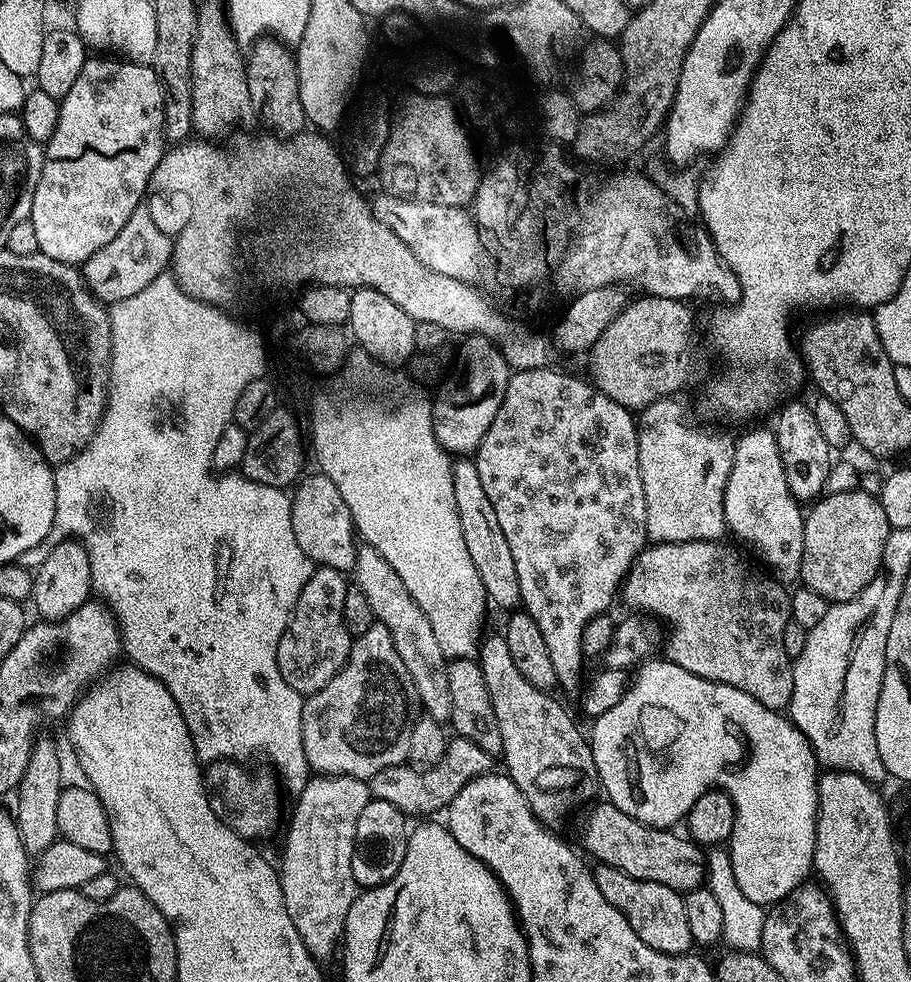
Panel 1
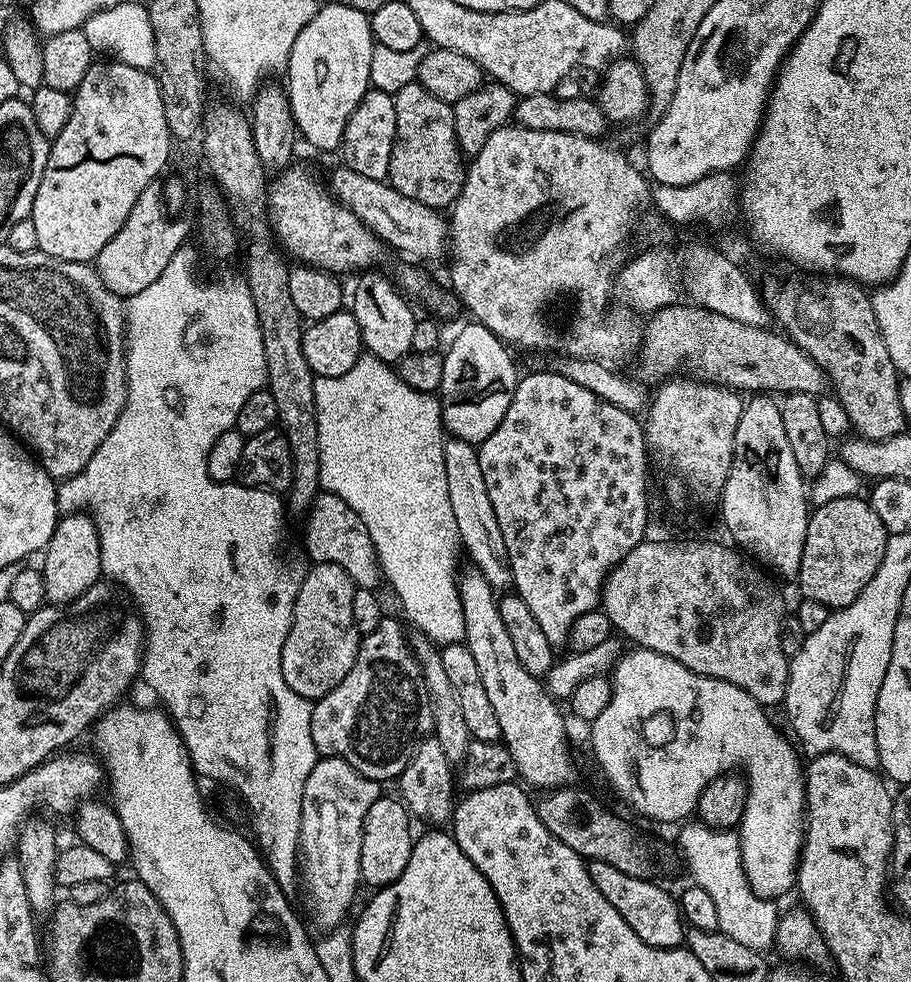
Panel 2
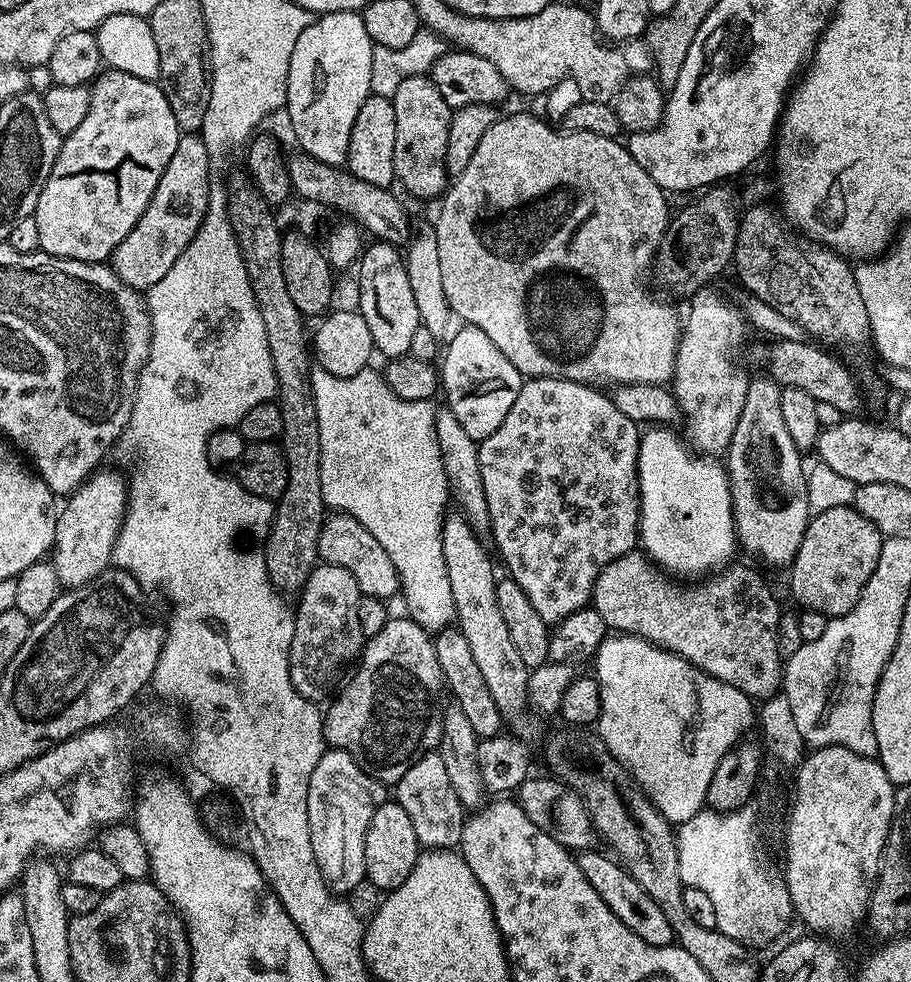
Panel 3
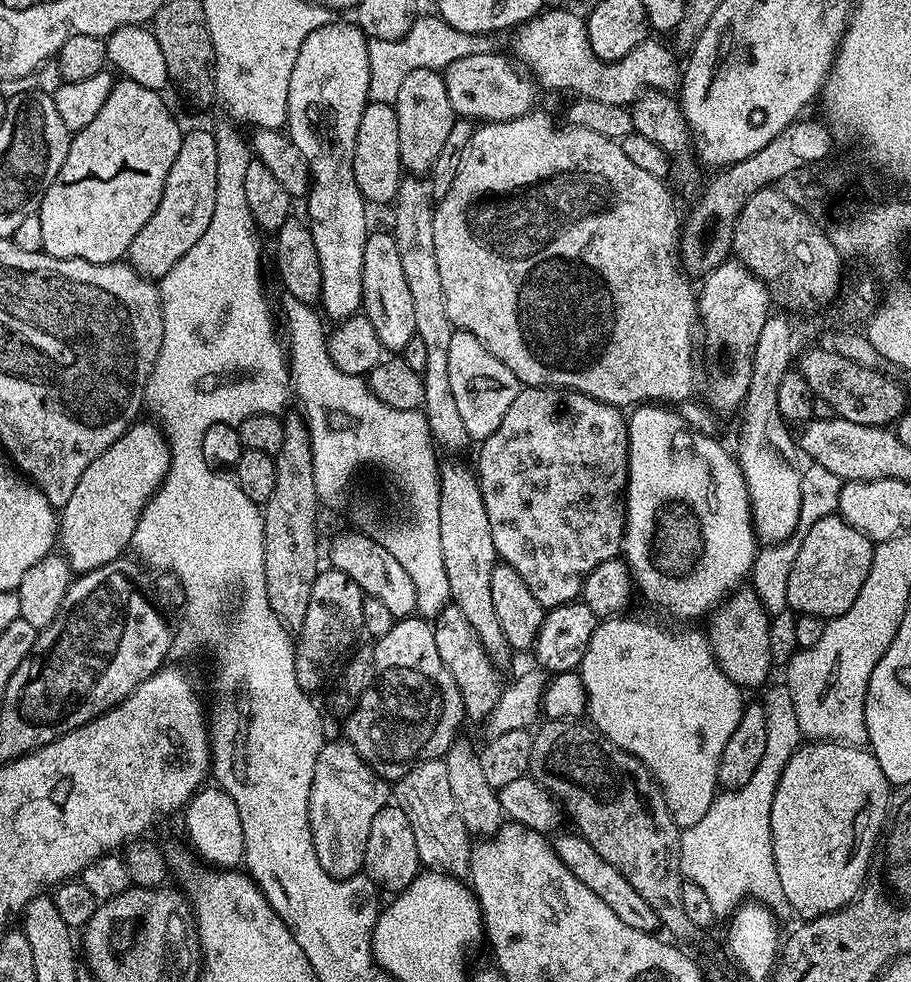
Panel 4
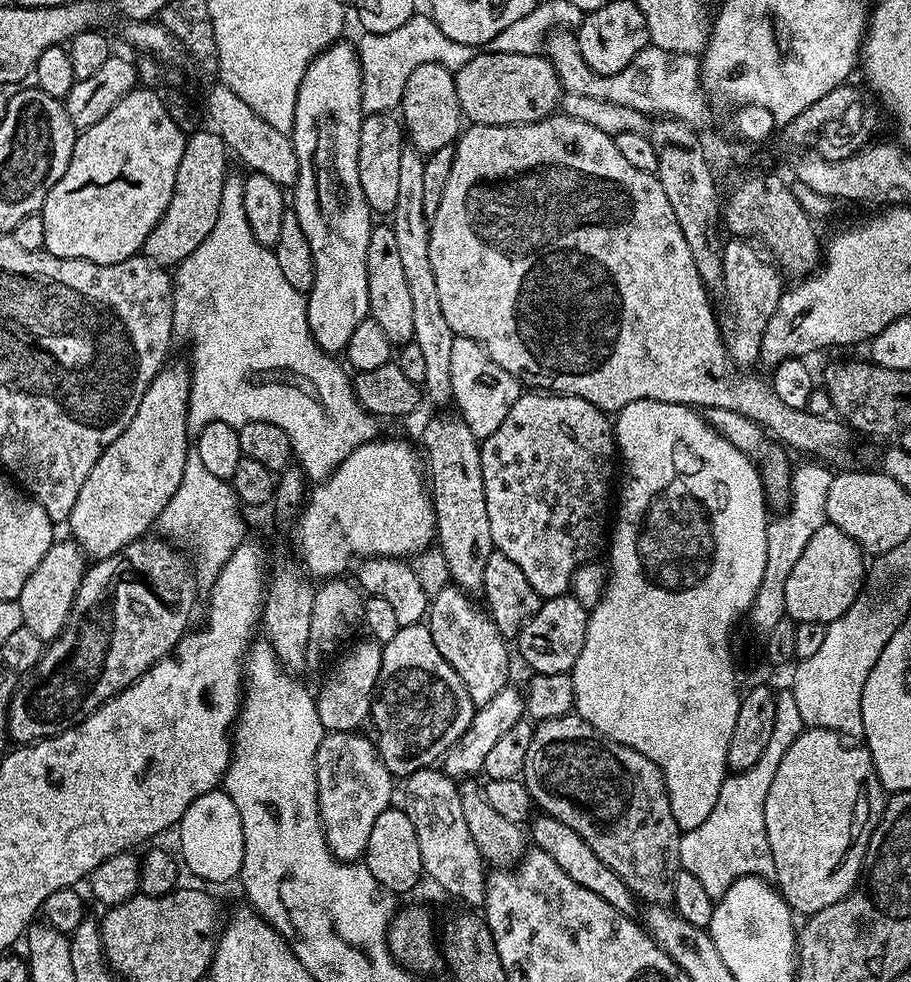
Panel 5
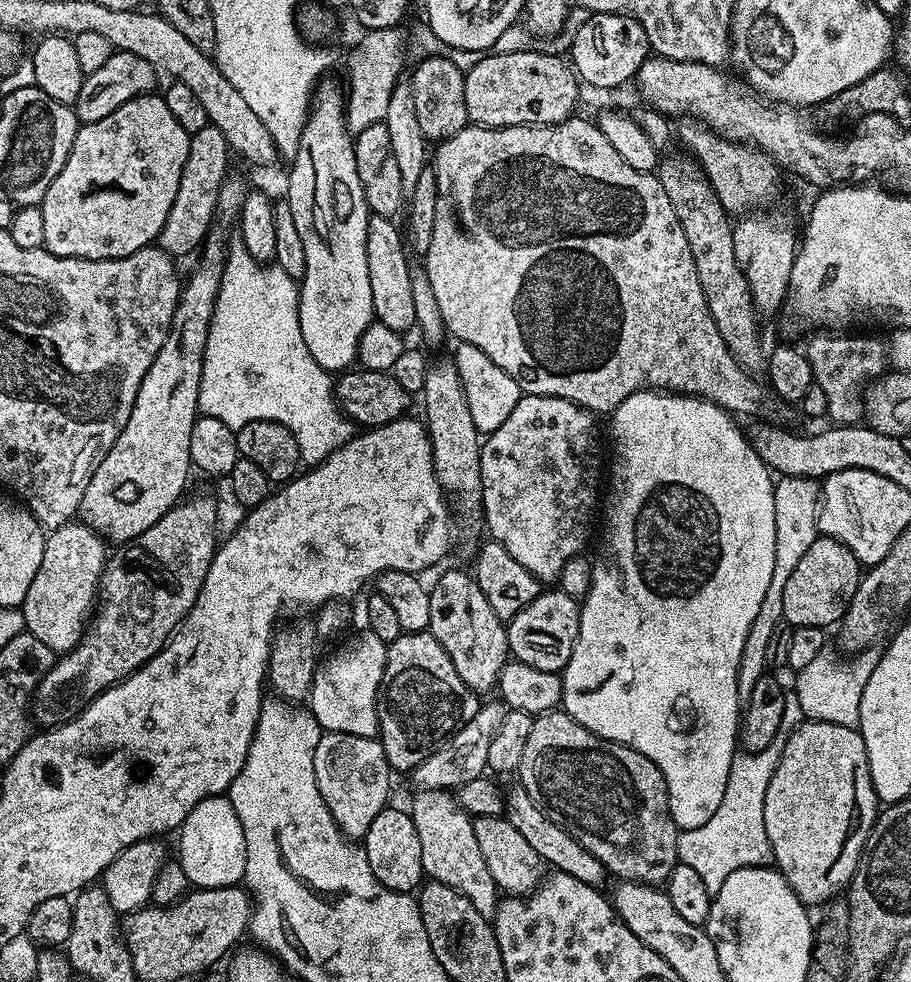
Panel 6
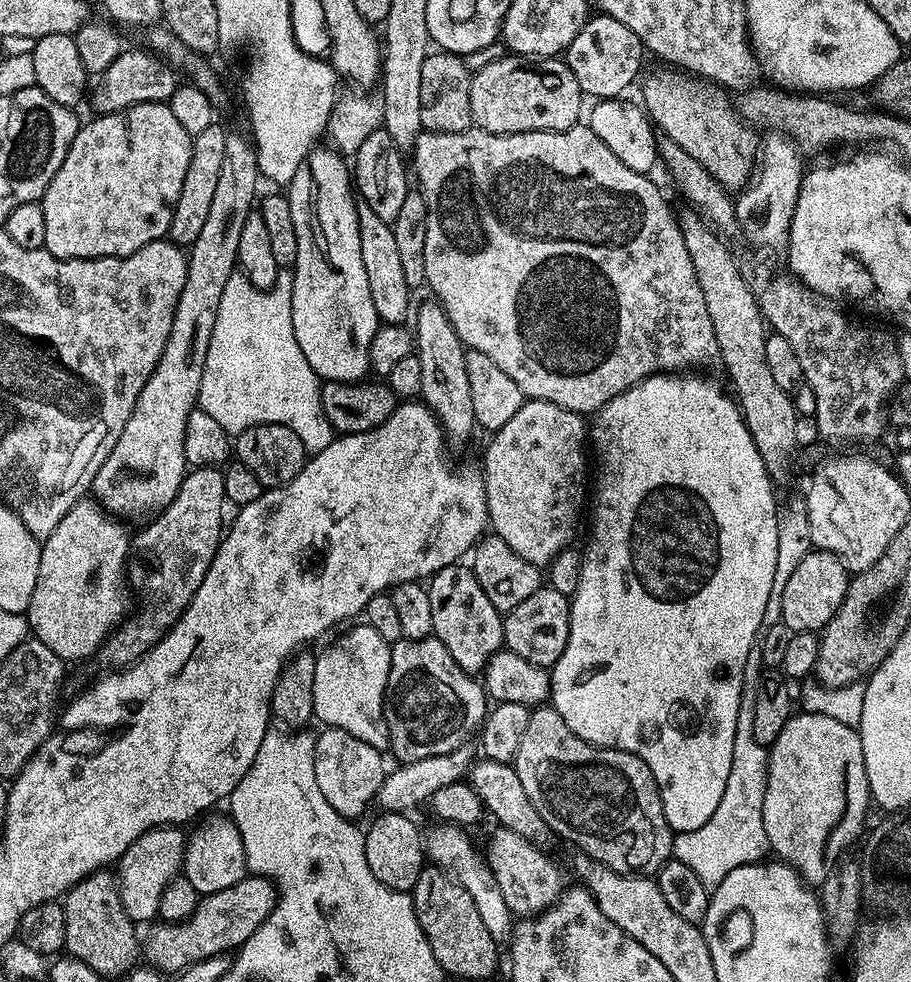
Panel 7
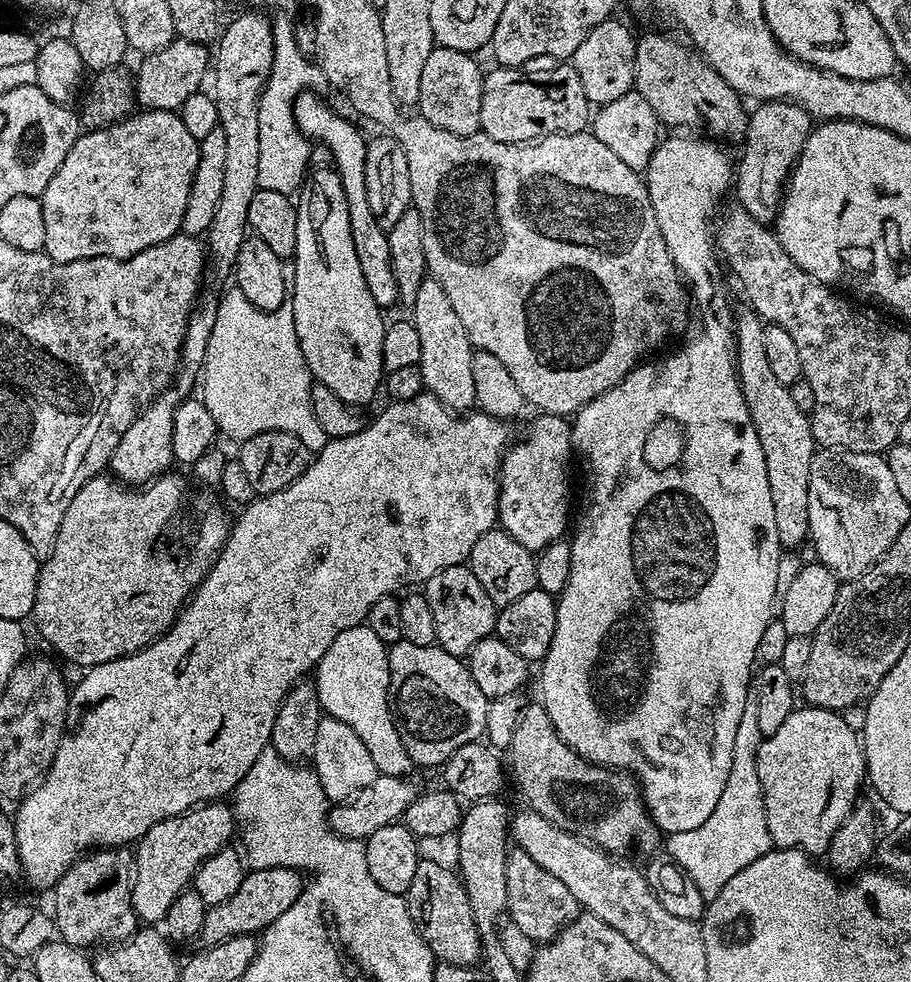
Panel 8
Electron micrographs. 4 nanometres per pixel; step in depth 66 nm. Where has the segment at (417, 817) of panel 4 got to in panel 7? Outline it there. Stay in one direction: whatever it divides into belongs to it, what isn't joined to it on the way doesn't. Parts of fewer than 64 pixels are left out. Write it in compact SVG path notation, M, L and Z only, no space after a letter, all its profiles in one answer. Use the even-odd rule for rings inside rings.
M443 822L435 825L437 828L427 829L426 832L426 856L435 867L440 868L470 898L474 898L474 907L478 909L478 914L482 914L482 923L486 930L490 930L490 938L494 938L497 946L504 946L511 941L512 929L514 927L514 917L510 906L506 906L506 898L502 898L502 890L498 890L498 882L488 866L487 859L478 849L472 845L472 840L467 836L463 827L455 824L446 824Z

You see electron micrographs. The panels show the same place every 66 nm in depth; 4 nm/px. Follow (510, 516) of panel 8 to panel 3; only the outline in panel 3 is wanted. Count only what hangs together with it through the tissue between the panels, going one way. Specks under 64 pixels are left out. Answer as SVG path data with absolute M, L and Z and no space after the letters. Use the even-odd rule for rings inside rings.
M537 376L525 379L521 383L518 398L514 398L514 406L510 406L502 426L498 426L494 434L479 441L478 466L482 474L482 490L486 490L486 506L490 514L492 527L490 540L496 543L496 548L500 551L505 566L508 567L507 575L514 582L518 582L518 586L522 586L522 591L525 592L526 598L530 598L534 610L538 610L539 616L549 626L574 614L574 610L589 607L593 584L601 570L610 566L614 558L622 558L622 554L631 552L637 547L640 532L640 503L636 487L636 466L641 435L641 425L622 414L618 406L614 406L612 397L607 391L590 384L579 384L573 380Z

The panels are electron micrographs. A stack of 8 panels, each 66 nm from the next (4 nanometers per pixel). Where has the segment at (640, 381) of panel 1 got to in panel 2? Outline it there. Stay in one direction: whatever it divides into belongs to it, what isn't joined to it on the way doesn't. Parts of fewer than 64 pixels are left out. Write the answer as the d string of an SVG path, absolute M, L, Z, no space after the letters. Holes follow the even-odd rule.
M688 302L660 308L651 313L649 320L652 321L645 332L643 329L638 352L640 348L640 368L652 386L675 377L681 368L681 373L689 377L722 384L744 394L801 392L819 397L825 391L823 370L787 335L772 332L771 327L743 325Z

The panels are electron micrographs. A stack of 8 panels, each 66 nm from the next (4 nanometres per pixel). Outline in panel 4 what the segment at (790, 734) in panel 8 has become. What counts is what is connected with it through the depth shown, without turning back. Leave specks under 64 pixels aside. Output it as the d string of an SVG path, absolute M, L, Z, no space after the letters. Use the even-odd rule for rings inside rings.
M804 742L796 749L795 754L790 758L790 762L786 762L786 766L782 770L782 778L778 778L776 789L774 790L774 806L770 806L770 834L772 835L772 849L774 850L774 866L778 866L778 879L782 882L782 894L786 894L786 902L789 909L793 913L797 912L800 918L804 920L813 920L819 916L825 916L831 912L837 912L839 908L844 908L847 904L851 904L859 894L860 889L864 887L864 880L868 876L868 866L872 862L872 851L876 848L876 841L881 839L884 821L888 819L888 797L890 795L890 785L886 774L882 774L882 766L878 766L875 756L864 746L853 746L850 744L841 744L839 742Z

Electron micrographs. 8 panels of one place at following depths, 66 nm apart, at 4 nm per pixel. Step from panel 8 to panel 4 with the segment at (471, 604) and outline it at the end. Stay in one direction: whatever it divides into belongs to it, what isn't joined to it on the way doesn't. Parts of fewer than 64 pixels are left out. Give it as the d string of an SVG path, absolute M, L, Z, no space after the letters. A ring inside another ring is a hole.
M449 603L434 617L432 629L434 630L434 642L438 645L438 655L442 657L442 666L450 670L450 678L454 678L454 686L458 686L462 694L465 717L469 721L487 720L490 714L494 714L494 706L498 706L498 698L502 691L501 669L486 654L474 626L466 622L462 610L458 610L456 604Z

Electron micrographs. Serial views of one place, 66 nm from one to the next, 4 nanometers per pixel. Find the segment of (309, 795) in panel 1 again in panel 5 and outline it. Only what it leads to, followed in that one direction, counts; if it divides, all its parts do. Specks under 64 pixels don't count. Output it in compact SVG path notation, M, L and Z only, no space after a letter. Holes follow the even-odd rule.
M328 732L316 755L318 810L328 848L337 860L356 862L363 857L370 842L374 818L392 803L394 777L380 761L371 739L354 732Z

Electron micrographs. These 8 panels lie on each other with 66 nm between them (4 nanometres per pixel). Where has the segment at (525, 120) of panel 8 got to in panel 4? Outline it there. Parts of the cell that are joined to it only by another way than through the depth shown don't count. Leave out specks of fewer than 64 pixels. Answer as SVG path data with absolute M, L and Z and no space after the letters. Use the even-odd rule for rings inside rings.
M496 50L469 54L443 69L446 98L450 98L450 106L457 117L473 122L502 122L524 116L537 107L538 85L535 79L527 71L521 70L515 59L507 60L500 54Z

